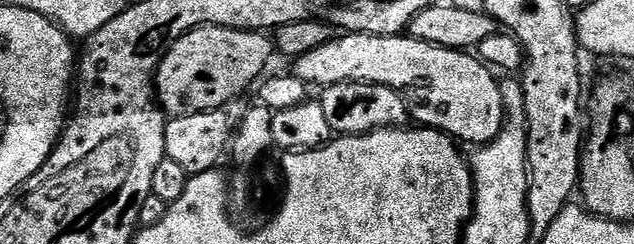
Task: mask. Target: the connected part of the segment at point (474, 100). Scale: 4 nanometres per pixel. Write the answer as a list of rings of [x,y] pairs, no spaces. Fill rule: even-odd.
[[[343,34],[338,38],[327,40],[317,50],[298,57],[294,61],[294,75],[309,86],[319,84],[320,89],[334,84],[380,84],[401,90],[403,103],[422,127],[436,128],[460,145],[482,146],[501,134],[505,119],[504,89],[495,81],[496,73],[474,55],[458,48],[442,48],[414,40],[410,34]]]

